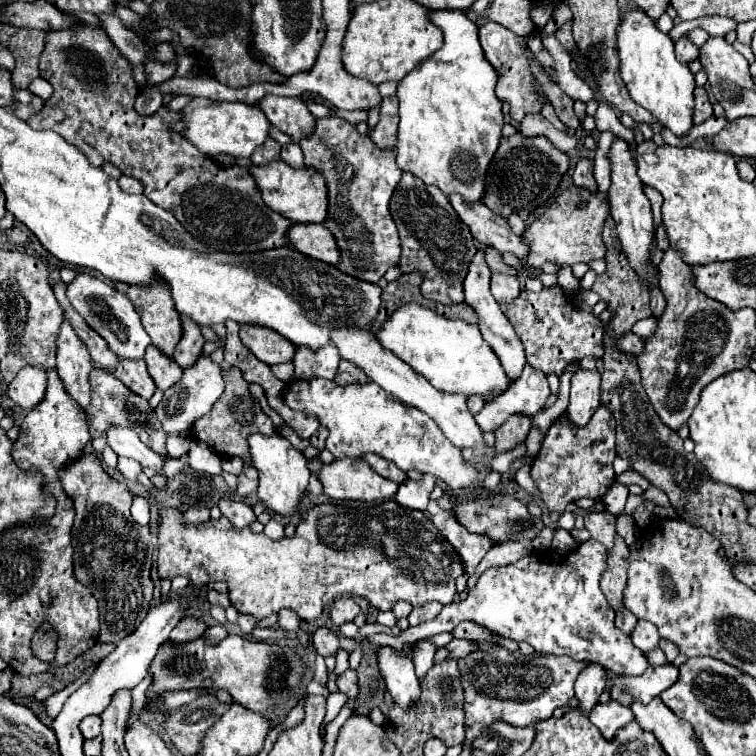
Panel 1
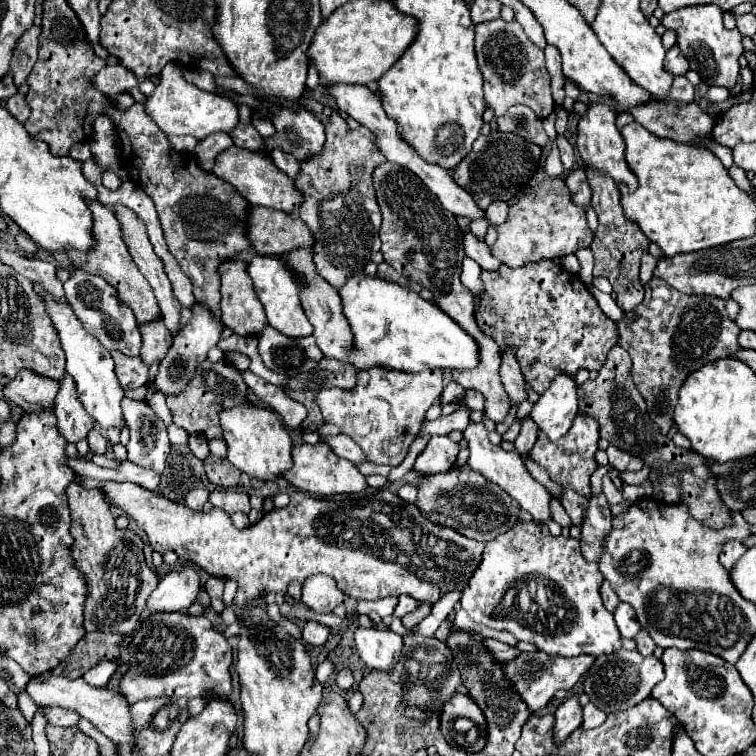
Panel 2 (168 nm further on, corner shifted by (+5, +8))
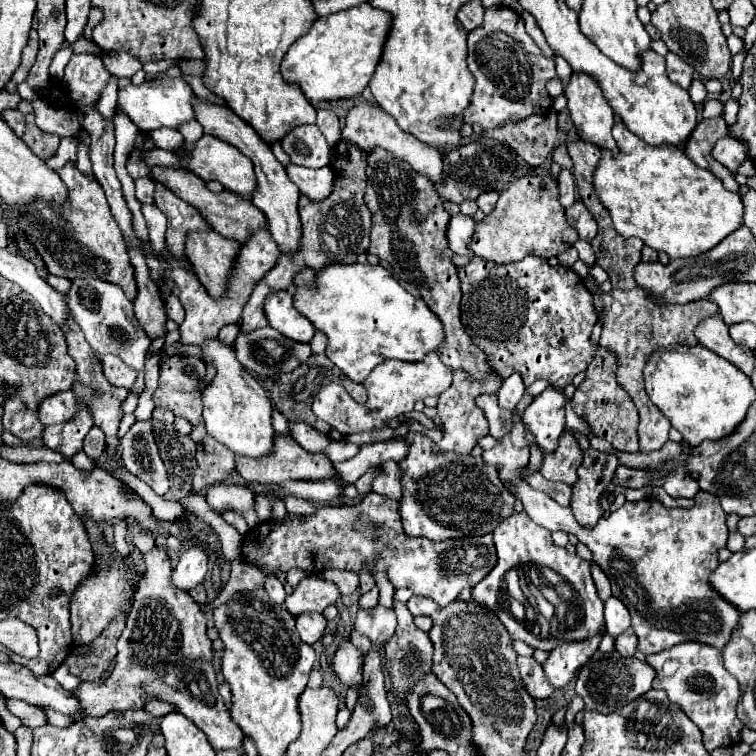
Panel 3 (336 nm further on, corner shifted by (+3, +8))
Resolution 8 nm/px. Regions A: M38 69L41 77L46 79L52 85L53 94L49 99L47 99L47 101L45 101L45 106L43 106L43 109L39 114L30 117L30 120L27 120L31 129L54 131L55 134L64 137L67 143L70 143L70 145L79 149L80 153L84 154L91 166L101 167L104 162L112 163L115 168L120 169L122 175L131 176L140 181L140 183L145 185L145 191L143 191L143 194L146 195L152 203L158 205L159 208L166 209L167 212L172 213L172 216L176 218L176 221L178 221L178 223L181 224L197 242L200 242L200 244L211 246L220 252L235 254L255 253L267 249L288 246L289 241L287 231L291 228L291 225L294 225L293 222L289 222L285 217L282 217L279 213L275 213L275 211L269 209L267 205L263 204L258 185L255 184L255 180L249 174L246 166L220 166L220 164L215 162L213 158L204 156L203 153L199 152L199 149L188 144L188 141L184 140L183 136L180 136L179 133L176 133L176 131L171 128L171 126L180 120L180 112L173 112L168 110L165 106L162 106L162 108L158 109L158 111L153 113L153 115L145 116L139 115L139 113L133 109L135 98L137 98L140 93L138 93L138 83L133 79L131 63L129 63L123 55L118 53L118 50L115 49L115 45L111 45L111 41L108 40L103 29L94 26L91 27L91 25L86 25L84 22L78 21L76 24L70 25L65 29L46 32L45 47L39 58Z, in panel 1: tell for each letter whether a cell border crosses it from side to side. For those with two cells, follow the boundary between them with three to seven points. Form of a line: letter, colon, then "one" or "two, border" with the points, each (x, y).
A: one

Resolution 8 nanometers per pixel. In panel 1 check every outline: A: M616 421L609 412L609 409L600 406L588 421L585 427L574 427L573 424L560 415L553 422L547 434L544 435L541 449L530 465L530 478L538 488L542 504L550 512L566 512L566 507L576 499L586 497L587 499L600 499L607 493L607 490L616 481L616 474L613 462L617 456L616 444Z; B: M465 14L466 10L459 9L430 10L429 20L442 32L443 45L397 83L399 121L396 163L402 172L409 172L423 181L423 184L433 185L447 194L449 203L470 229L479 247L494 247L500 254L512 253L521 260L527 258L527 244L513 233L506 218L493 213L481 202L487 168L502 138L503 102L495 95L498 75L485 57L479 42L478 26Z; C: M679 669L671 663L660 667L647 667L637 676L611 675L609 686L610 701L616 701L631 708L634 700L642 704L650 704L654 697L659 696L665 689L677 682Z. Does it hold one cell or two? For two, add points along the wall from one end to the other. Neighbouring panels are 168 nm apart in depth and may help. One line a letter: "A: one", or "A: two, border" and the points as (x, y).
A: one
B: two, border (447, 194), (457, 192), (464, 199), (470, 201), (478, 200), (480, 202)
C: one

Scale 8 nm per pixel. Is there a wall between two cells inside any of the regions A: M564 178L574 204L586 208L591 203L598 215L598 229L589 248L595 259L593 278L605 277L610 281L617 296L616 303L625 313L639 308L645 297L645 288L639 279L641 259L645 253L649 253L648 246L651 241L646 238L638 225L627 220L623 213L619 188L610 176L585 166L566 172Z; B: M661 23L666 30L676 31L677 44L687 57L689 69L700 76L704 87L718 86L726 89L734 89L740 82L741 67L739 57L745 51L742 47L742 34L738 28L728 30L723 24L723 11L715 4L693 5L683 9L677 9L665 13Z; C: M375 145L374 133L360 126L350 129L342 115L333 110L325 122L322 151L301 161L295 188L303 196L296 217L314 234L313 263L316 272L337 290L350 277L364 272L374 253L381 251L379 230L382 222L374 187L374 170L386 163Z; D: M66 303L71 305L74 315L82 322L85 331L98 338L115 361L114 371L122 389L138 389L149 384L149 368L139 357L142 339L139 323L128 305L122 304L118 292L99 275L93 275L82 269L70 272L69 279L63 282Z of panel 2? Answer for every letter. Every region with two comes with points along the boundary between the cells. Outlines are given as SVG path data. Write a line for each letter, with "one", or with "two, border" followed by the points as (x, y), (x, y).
A: two, border (584, 167), (586, 180), (590, 187), (591, 202)
B: one
C: one
D: two, border (111, 352), (119, 351), (129, 356), (138, 356)

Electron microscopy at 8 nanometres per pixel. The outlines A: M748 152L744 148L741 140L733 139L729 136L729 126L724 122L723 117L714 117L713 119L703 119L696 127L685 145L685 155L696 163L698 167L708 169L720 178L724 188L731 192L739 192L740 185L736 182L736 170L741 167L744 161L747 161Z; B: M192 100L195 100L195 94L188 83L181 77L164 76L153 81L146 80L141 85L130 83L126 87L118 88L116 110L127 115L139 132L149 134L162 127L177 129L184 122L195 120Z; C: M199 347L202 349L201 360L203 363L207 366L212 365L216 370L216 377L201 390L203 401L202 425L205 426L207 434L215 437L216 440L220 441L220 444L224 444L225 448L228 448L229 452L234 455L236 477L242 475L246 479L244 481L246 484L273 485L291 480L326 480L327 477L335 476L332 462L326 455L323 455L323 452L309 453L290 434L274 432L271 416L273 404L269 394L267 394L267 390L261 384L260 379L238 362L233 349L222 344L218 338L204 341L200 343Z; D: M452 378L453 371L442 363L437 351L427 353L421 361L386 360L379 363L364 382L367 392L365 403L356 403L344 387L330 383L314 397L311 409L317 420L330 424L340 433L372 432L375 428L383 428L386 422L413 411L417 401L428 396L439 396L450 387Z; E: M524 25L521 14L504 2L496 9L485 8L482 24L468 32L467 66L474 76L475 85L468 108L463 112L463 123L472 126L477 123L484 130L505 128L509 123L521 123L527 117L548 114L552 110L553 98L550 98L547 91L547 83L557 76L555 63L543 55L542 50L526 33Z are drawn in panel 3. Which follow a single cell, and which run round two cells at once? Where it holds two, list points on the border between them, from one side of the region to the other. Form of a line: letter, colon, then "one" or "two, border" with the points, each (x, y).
A: two, border (728, 136), (720, 138), (713, 145), (710, 154), (734, 174)
B: one
C: two, border (275, 433), (274, 446), (268, 455), (256, 457), (234, 455)
D: one
E: one

